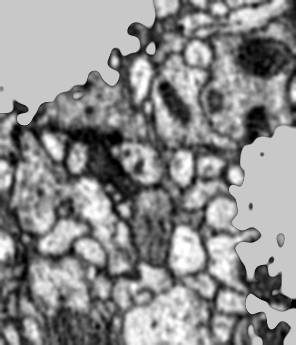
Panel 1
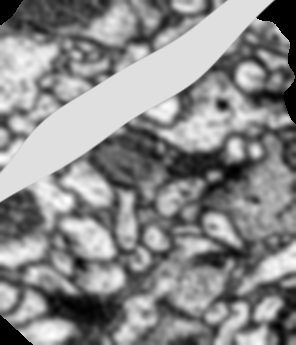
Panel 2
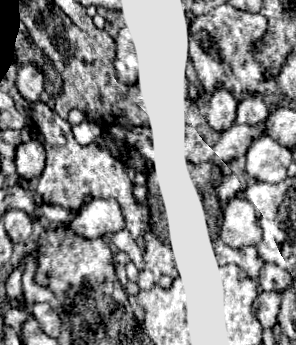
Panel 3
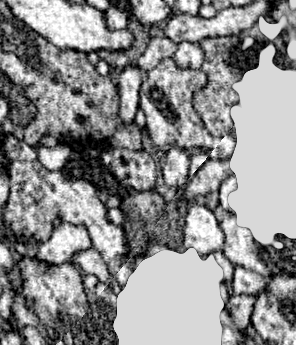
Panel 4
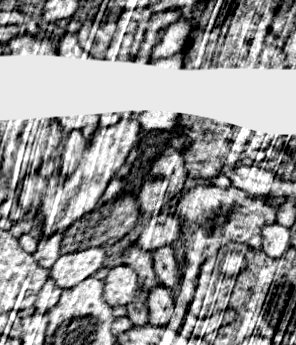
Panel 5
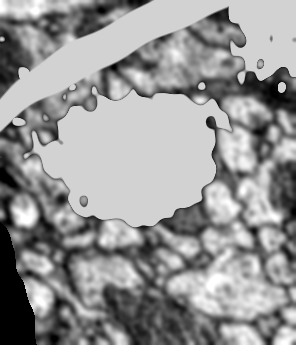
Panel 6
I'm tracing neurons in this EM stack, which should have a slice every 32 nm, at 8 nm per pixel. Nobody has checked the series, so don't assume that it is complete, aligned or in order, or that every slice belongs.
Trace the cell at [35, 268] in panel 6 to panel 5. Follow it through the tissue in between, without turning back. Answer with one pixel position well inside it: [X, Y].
[64, 3]

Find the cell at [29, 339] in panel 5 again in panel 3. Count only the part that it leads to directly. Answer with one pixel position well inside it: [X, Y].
[272, 278]

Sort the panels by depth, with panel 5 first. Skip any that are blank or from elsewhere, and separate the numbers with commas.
5, 1, 4, 3, 2, 6

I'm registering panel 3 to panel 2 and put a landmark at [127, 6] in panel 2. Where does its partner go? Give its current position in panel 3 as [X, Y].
[56, 263]

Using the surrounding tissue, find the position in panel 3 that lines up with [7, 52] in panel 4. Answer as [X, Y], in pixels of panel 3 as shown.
[39, 27]

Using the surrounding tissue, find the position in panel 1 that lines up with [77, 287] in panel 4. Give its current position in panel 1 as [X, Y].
[79, 279]

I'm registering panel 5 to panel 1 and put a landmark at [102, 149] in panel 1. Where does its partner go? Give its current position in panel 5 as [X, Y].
[171, 138]

